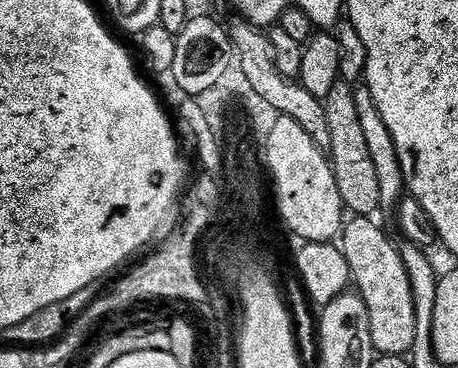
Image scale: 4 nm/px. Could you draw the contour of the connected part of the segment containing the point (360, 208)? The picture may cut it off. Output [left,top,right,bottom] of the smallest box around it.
[324,82,381,217]

